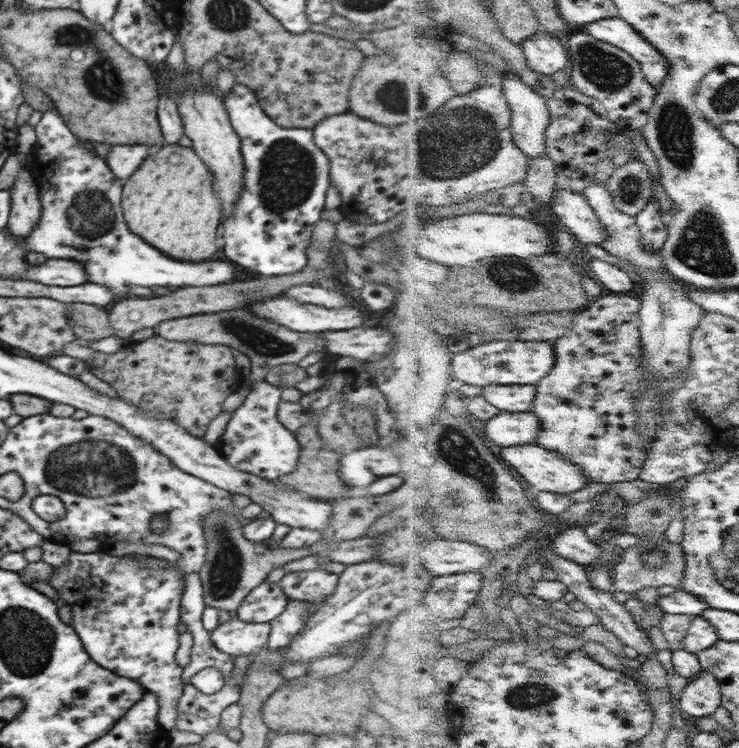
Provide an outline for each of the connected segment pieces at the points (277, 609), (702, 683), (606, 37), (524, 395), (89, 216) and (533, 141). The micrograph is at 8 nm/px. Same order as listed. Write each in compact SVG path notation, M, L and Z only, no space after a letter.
M265 580L248 593L236 610L236 618L242 622L270 623L288 604L289 599L277 583Z
M703 669L697 679L683 688L680 706L682 711L696 718L716 714L718 708L723 706L723 690L718 677Z
M613 17L600 20L588 25L584 31L632 54L641 62L646 77L658 90L662 89L664 83L668 81L670 67L673 64L650 40L644 38L638 28L624 18Z
M490 385L484 395L502 411L530 412L537 402L538 385Z
M58 109L47 110L40 122L35 126L37 143L31 150L34 166L32 172L38 181L42 212L37 227L30 236L25 237L30 251L40 252L48 259L64 259L79 262L84 265L88 281L101 284L112 290L112 294L120 299L128 298L132 286L218 286L232 282L236 276L236 268L230 262L180 262L174 258L164 256L160 250L146 244L142 238L132 234L124 222L122 206L120 206L120 192L122 180L116 180L107 162L87 150L63 121Z
M517 74L506 75L505 88L510 106L513 106L513 133L516 144L526 152L531 161L548 156L547 137L553 116L548 98L530 88Z

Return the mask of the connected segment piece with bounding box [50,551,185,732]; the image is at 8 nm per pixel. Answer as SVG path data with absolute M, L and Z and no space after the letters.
M75 551L70 552L70 557L68 557L68 563L62 567L54 568L53 576L50 578L50 585L58 591L62 602L68 604L72 607L72 623L70 625L75 629L77 636L86 649L86 652L90 655L90 658L94 662L97 662L102 668L113 671L114 674L125 676L130 680L135 680L138 684L141 684L147 692L155 694L159 698L159 711L158 720L159 724L163 726L164 729L168 730L175 728L175 722L177 719L177 706L178 699L183 695L183 690L185 687L185 682L183 680L182 673L183 668L180 667L176 660L174 659L174 654L178 648L179 636L177 627L181 622L181 612L180 612L180 599L183 593L183 574L182 570L178 568L177 564L172 564L165 560L160 560L157 558L152 558L151 556L110 556L108 552L96 552L96 553L76 553Z

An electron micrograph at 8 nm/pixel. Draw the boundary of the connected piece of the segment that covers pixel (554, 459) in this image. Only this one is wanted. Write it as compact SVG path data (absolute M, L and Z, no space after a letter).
M536 443L503 447L502 460L513 468L527 486L538 488L541 491L572 494L572 492L588 488L590 484L589 474L586 474L584 467L572 462L563 454L551 451Z

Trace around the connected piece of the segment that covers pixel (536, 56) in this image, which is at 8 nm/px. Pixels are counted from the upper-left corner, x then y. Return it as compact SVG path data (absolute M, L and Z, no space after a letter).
M544 29L524 42L523 46L530 68L536 72L551 76L560 70L570 70L571 68L570 50L566 50L561 38L544 32Z

